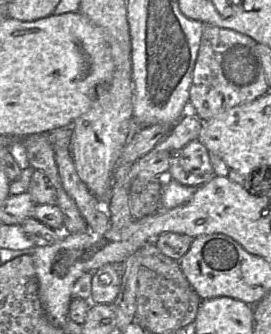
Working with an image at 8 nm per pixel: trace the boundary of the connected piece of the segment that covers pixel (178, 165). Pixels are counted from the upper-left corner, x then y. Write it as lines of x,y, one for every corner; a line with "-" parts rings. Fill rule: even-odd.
193,140
174,153
166,178
199,187
214,176
207,148
199,140

